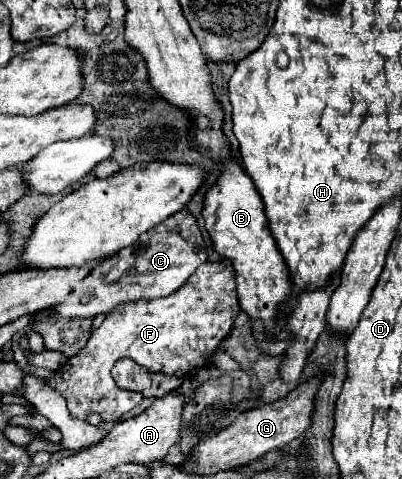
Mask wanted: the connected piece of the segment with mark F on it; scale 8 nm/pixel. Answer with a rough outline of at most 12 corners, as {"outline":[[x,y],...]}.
{"outline":[[230,260],[164,300],[120,304],[48,384],[72,416],[114,422],[142,394],[112,380],[130,356],[186,376],[230,334]]}

